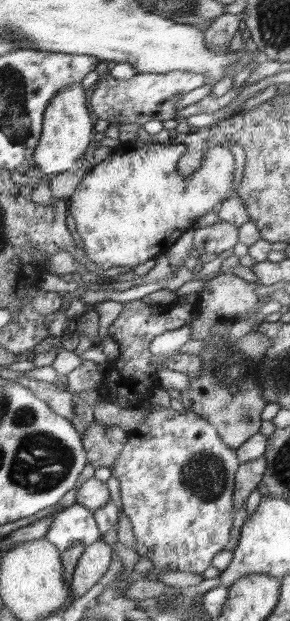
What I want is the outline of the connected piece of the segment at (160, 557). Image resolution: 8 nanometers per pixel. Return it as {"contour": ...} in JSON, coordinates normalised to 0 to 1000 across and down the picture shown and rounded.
{"contour":[[[472,646],[472,654],[490,654],[500,659],[514,659],[514,667],[500,675],[466,689],[466,692],[441,697],[441,713],[431,715],[428,726],[403,736],[403,742],[390,746],[383,752],[383,763],[390,768],[410,773],[414,799],[417,799],[417,824],[445,834],[459,847],[459,858],[466,868],[486,878],[500,878],[507,882],[524,884],[517,892],[528,892],[514,899],[534,913],[548,915],[597,915],[597,919],[655,921],[666,924],[700,924],[721,911],[728,911],[728,902],[741,899],[741,892],[755,886],[769,887],[769,879],[790,873],[790,860],[797,860],[797,847],[803,847],[803,833],[810,828],[810,773],[817,754],[824,752],[828,738],[817,736],[814,725],[790,721],[779,713],[755,704],[748,692],[734,684],[721,683],[700,671],[679,670],[679,667],[638,660],[634,665],[607,663],[597,657],[555,657],[528,655],[517,646]]]}

